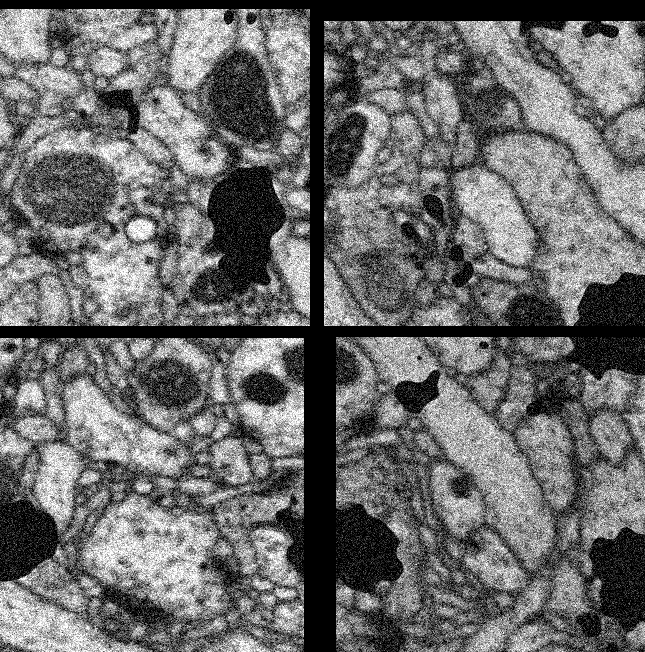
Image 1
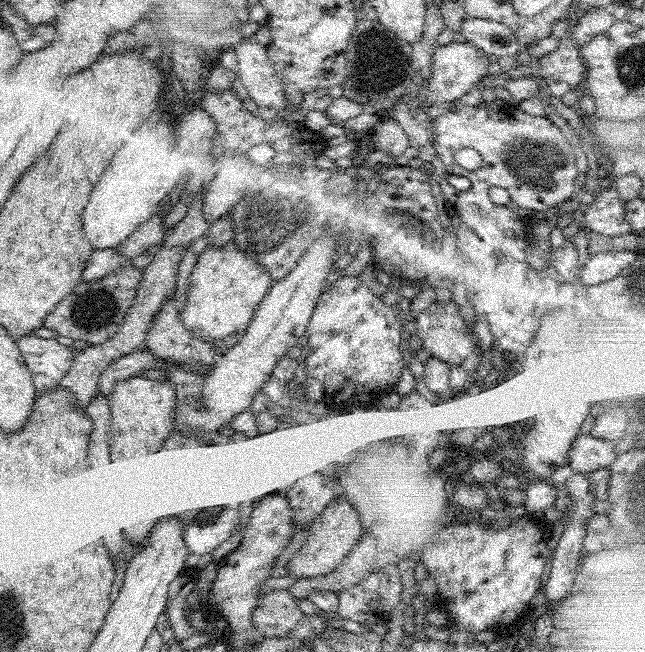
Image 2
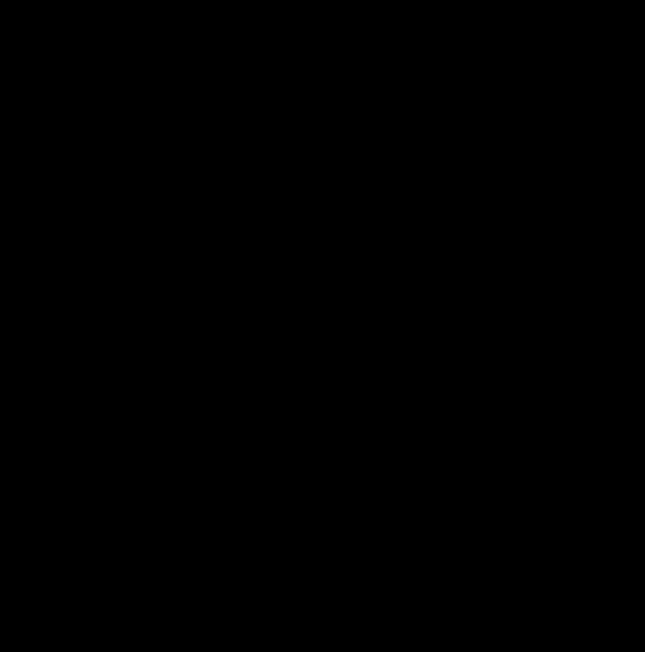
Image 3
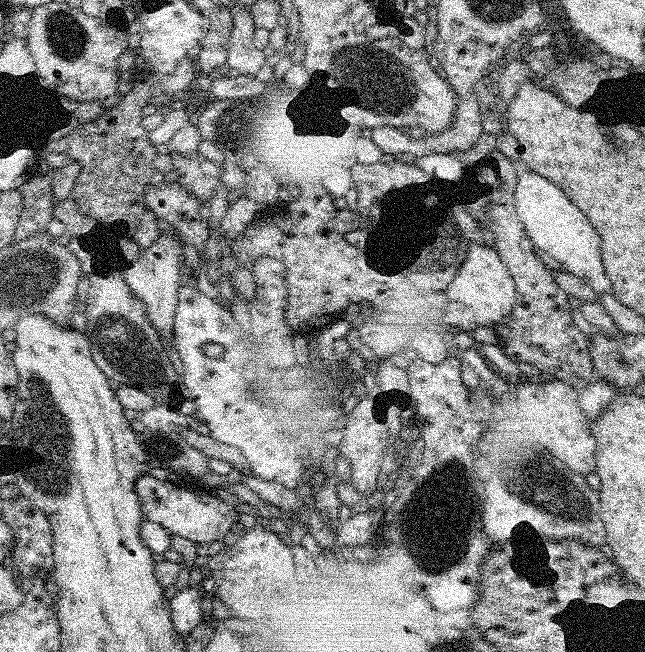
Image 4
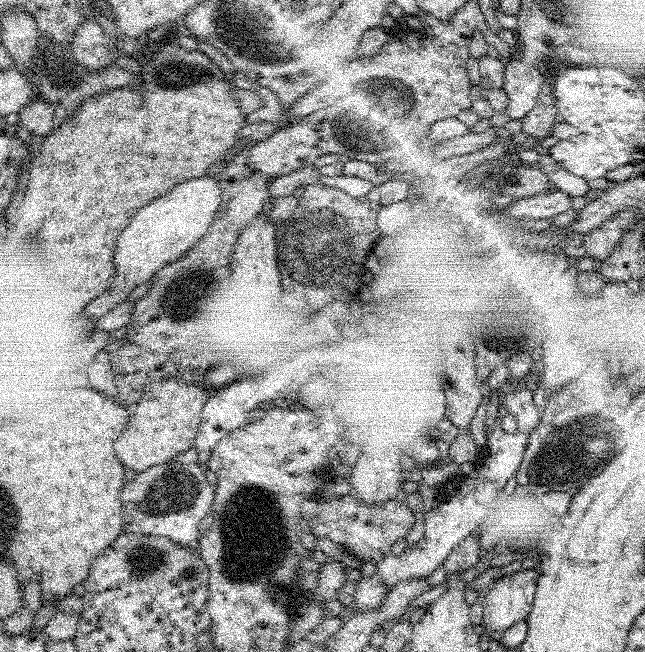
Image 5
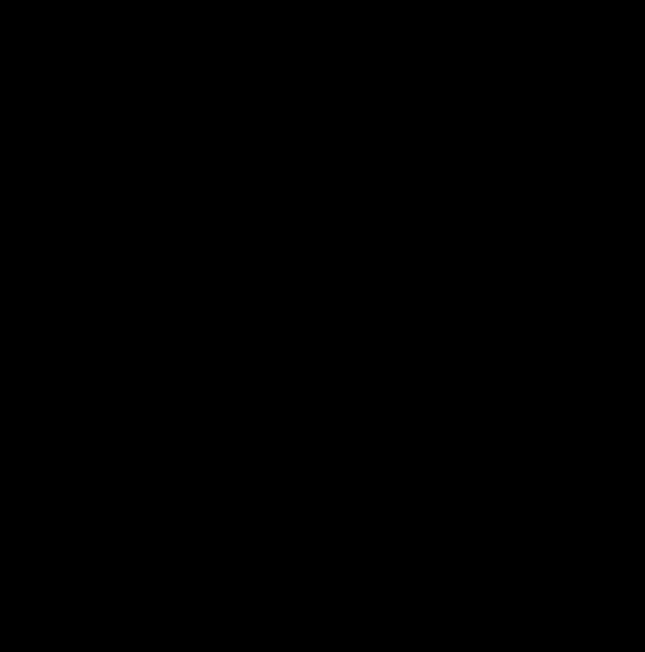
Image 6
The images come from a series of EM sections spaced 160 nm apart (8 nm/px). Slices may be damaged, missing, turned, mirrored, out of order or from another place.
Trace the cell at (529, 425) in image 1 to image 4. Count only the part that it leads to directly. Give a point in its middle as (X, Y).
(550, 413)

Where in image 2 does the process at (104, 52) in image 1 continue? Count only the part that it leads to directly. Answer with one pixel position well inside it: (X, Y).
(493, 39)

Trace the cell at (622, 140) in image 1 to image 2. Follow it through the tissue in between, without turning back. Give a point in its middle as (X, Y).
(0, 50)

